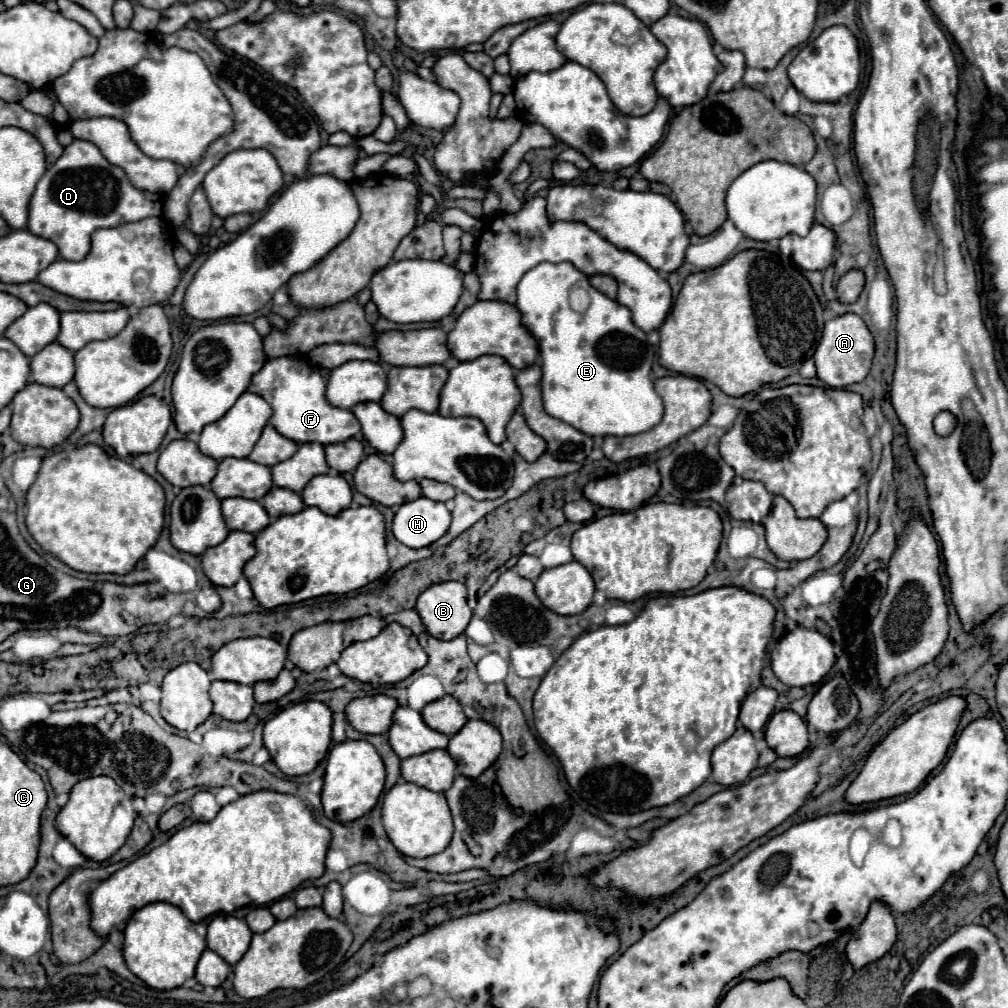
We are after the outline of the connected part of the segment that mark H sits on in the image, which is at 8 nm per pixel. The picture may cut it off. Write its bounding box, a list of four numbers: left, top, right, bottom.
[392,496,450,548]

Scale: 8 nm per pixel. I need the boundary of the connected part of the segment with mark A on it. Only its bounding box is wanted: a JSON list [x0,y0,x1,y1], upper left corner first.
[814,314,874,388]

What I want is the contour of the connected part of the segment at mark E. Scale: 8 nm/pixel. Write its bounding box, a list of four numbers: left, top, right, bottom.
[516,262,664,436]

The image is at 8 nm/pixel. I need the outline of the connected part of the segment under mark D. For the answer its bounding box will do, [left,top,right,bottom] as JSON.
[28,140,162,260]

